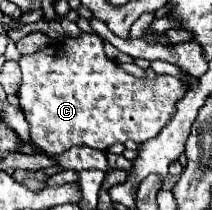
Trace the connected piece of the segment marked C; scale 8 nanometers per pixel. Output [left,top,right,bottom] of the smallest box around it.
[17,34,185,156]

